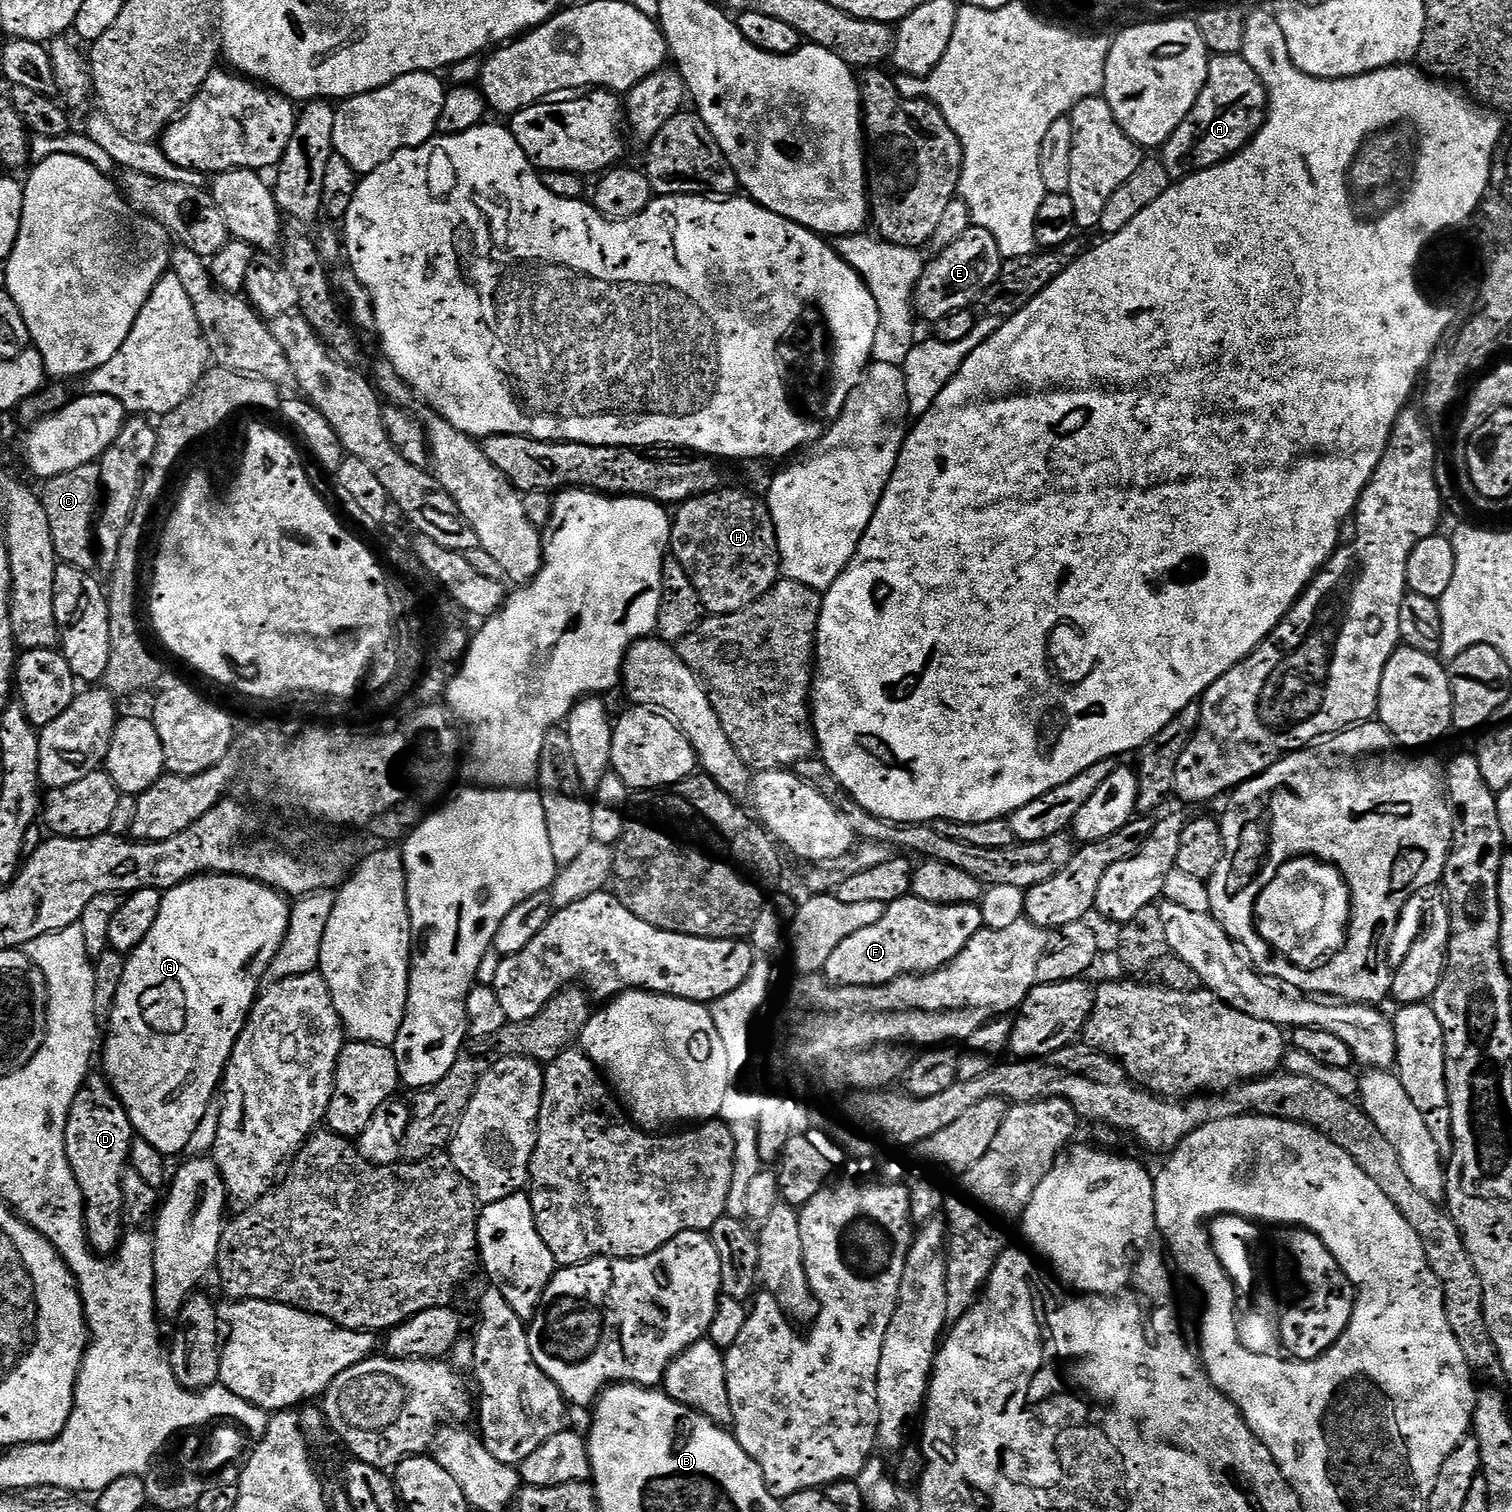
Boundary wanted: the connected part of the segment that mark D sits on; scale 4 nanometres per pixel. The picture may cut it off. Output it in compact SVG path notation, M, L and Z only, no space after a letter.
M90 1074L84 1080L78 1094L74 1094L74 1102L70 1106L66 1118L64 1145L66 1146L66 1158L70 1162L70 1170L82 1190L84 1229L88 1235L88 1245L97 1254L115 1253L119 1249L122 1237L126 1232L126 1217L124 1215L124 1203L122 1202L122 1190L120 1189L120 1178L124 1169L129 1167L128 1155L133 1139L134 1129L128 1117L128 1111L124 1108L124 1103L116 1097L116 1091L103 1075Z

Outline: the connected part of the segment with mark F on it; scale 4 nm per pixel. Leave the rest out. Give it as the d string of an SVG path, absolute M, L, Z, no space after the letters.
M909 894L887 905L874 926L838 942L838 950L830 954L822 972L842 988L871 988L873 984L889 984L899 976L932 972L962 954L966 942L983 927L979 903L935 904Z

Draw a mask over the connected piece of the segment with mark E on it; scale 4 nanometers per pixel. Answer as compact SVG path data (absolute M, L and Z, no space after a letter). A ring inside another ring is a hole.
M976 225L969 227L957 242L951 243L934 258L925 263L913 300L917 315L932 324L960 309L973 307L979 301L981 293L997 280L1004 261L998 250L998 242L991 232Z

